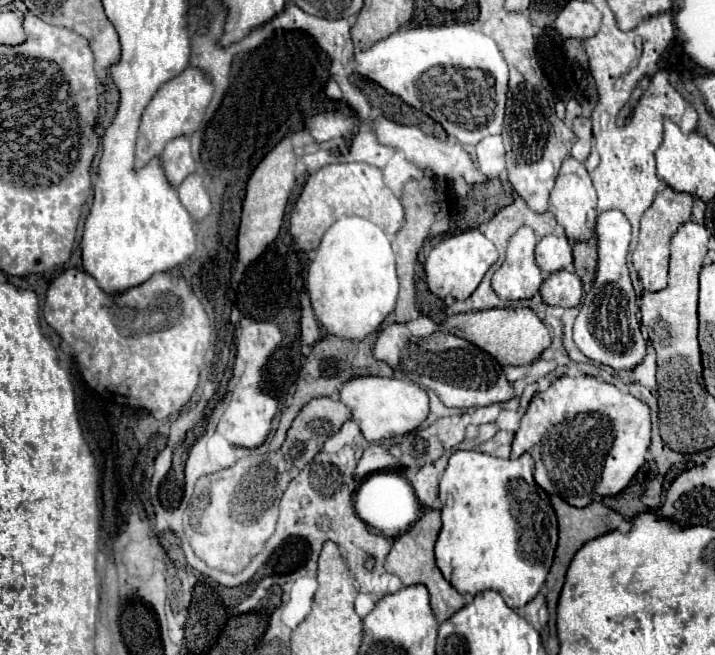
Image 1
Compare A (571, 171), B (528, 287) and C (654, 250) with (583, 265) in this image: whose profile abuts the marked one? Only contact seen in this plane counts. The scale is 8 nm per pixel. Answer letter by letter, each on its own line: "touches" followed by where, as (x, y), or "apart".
A: touches (584, 241)
B: apart
C: apart

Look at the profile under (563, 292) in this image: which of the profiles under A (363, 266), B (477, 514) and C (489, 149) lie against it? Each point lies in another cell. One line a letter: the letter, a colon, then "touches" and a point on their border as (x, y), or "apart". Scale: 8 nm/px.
A: apart
B: apart
C: apart

